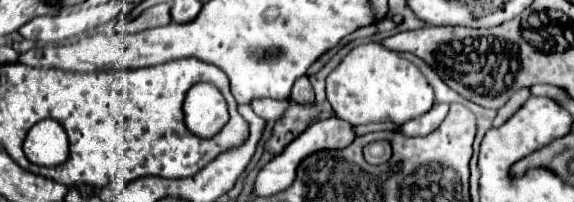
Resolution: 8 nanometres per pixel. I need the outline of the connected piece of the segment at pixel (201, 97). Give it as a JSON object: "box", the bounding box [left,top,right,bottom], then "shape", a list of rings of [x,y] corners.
{"box":[185,82,227,136],"shape":[[[207,82],[195,84],[185,98],[185,124],[187,128],[201,136],[215,136],[227,122],[227,102],[223,94]]]}

